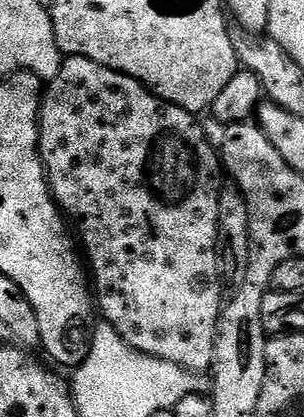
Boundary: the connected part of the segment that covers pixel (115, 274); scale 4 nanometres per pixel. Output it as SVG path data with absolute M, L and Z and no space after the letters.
M78 55L68 56L62 62L57 76L48 80L41 97L41 116L37 118L37 149L41 152L45 178L49 180L49 193L53 196L54 203L67 216L68 222L77 226L77 235L81 238L80 250L91 276L91 291L95 296L96 310L97 307L101 310L101 315L105 318L102 320L131 350L170 363L188 373L208 372L212 368L217 321L223 310L222 288L217 280L217 222L223 190L223 164L219 151L207 143L198 120L194 112L184 111L158 99L139 81Z

